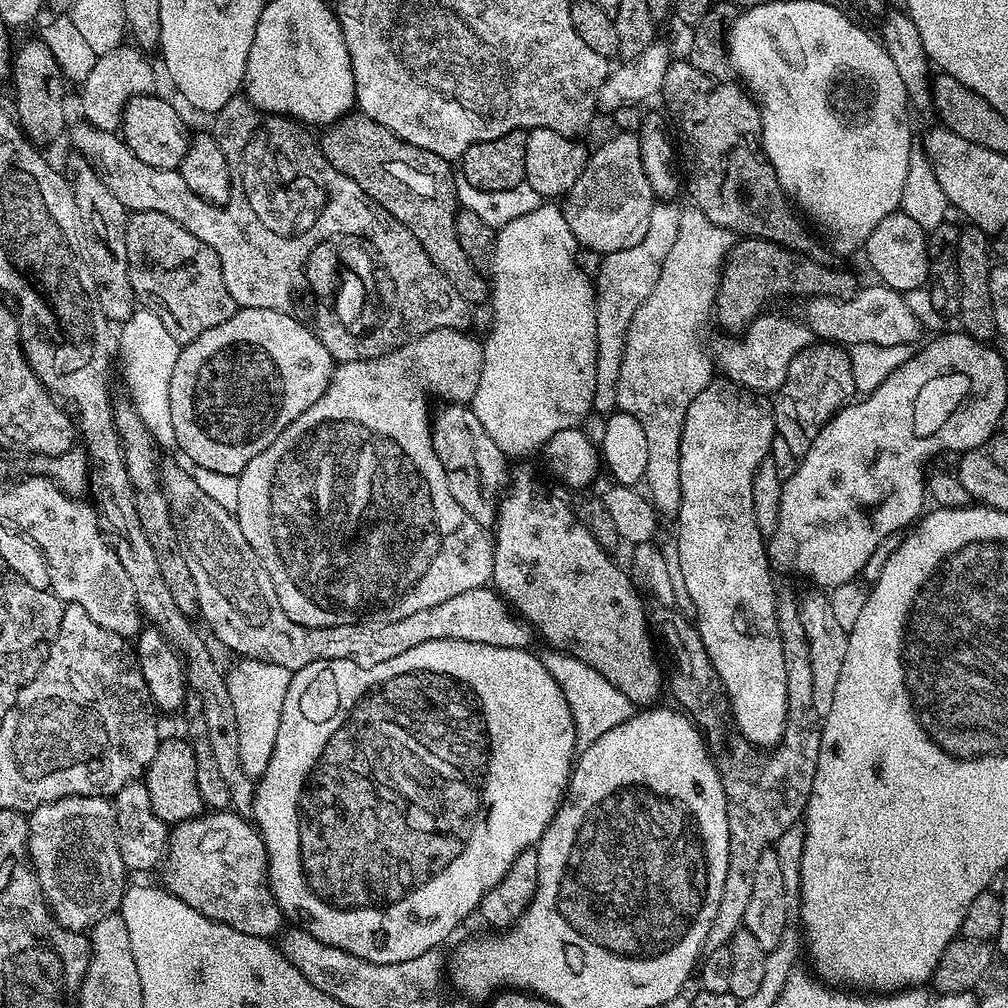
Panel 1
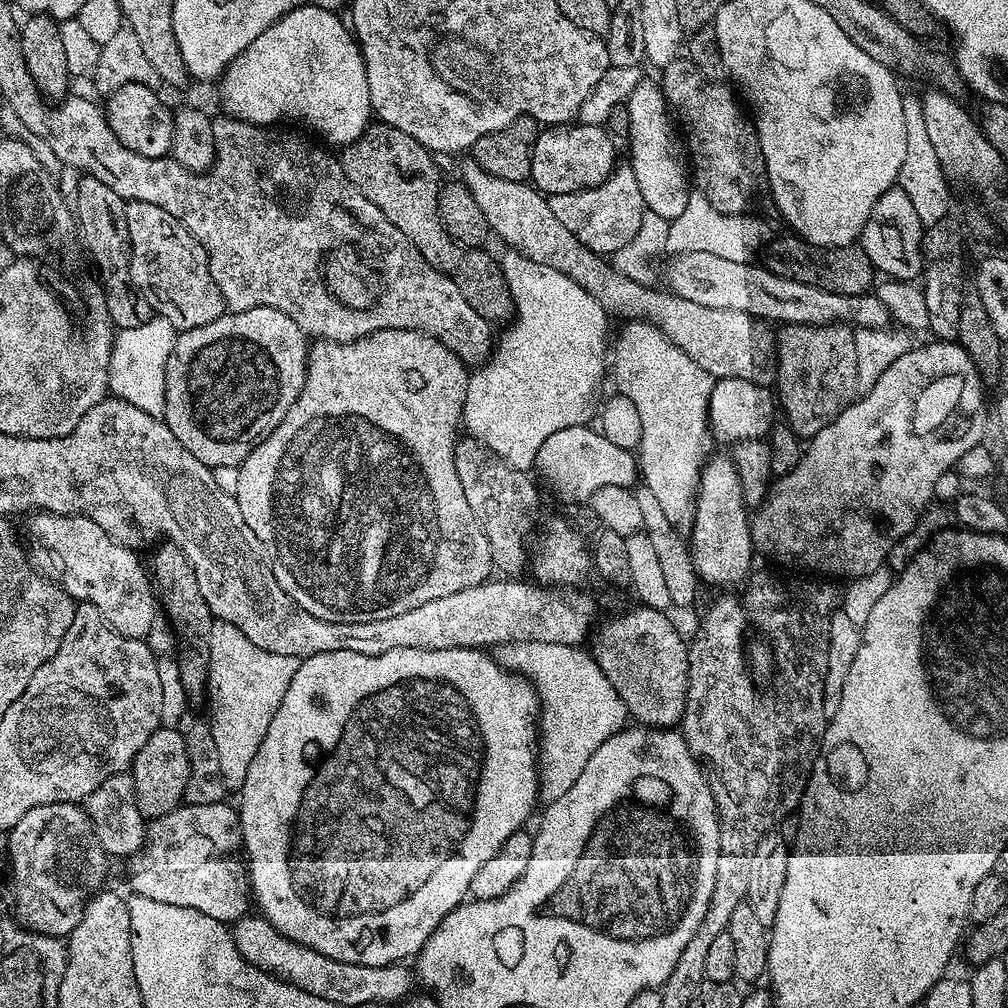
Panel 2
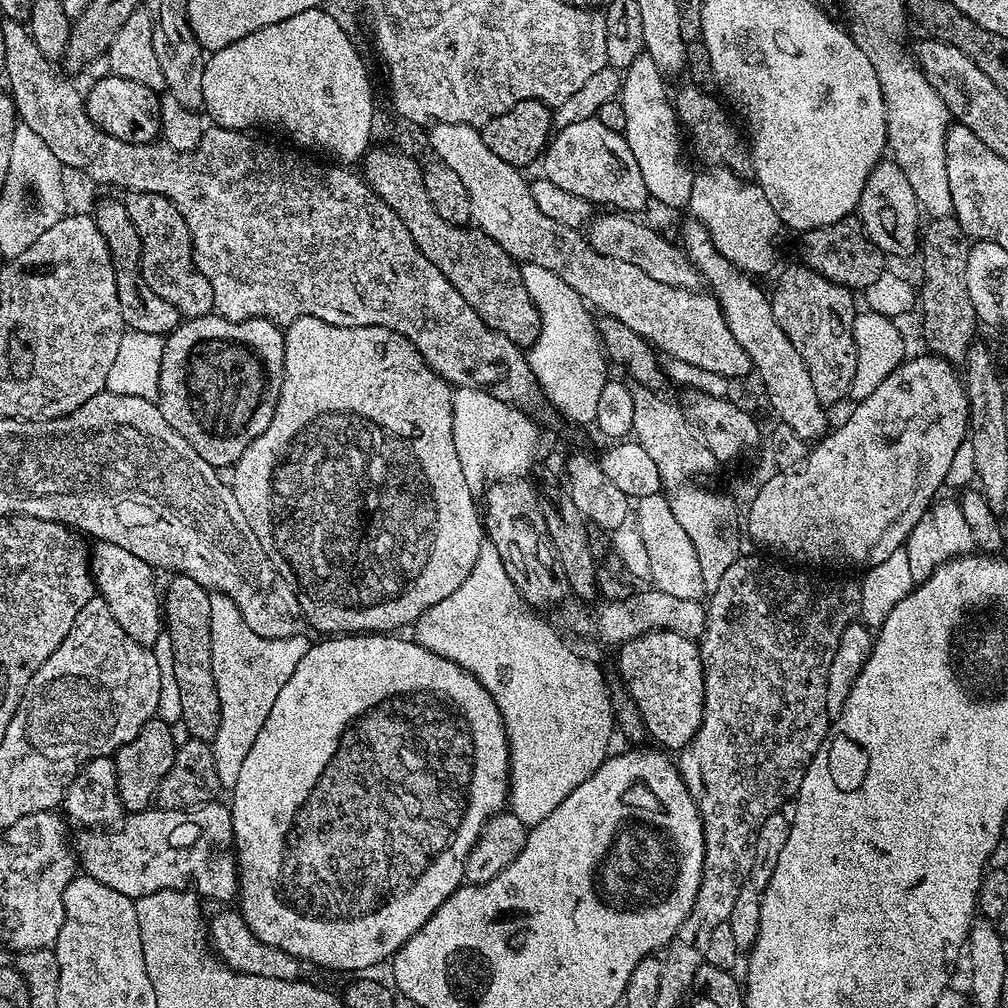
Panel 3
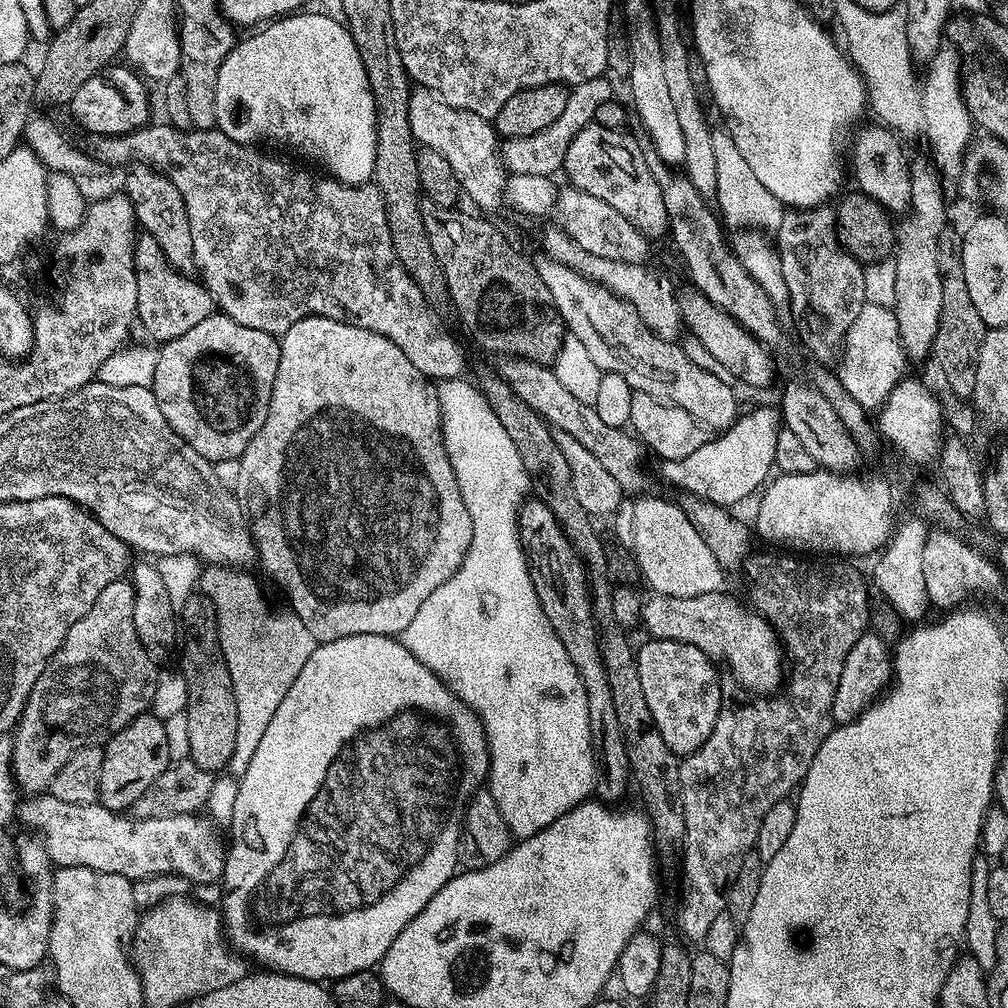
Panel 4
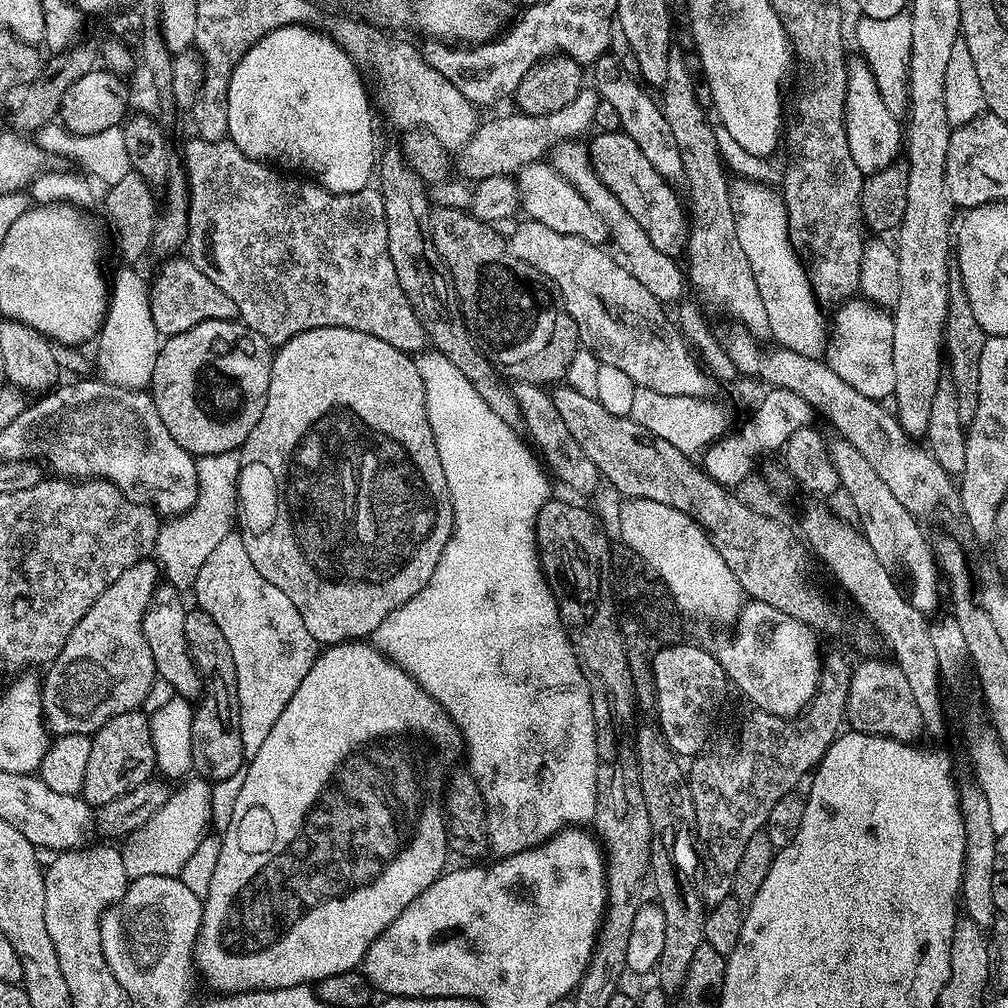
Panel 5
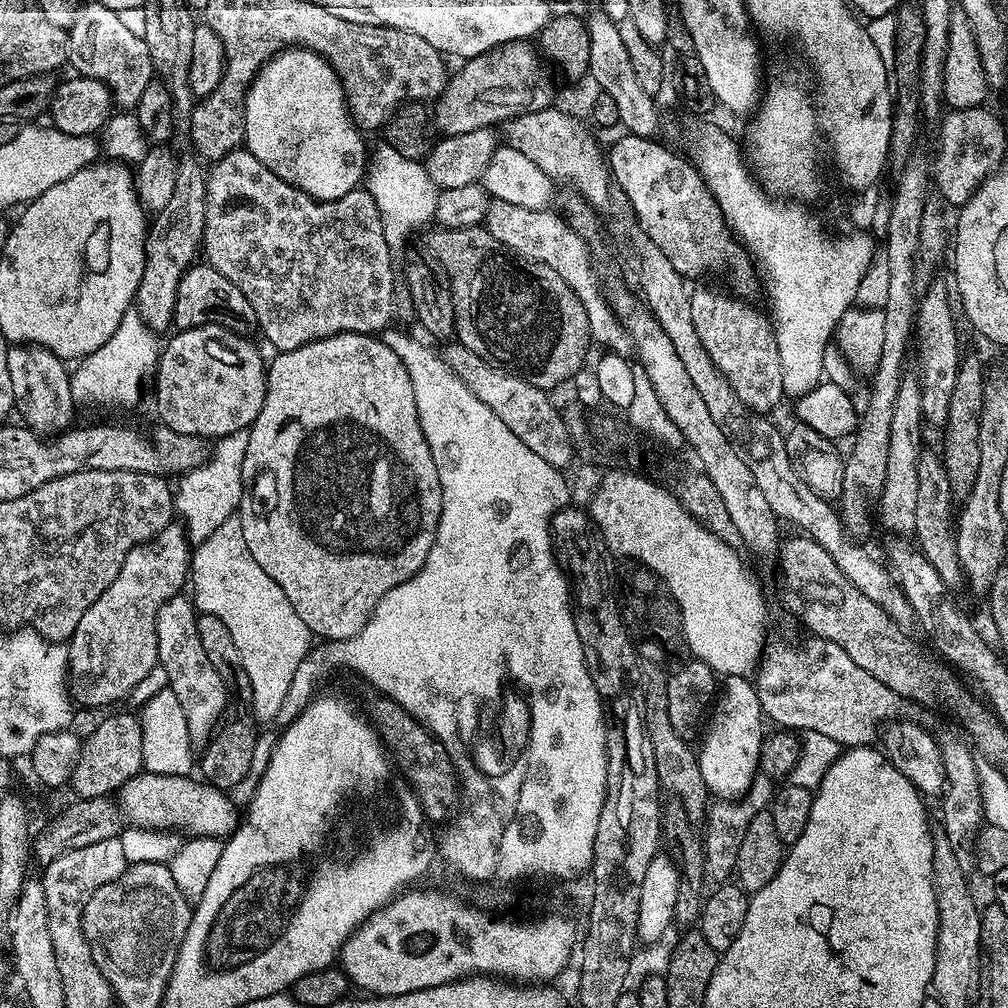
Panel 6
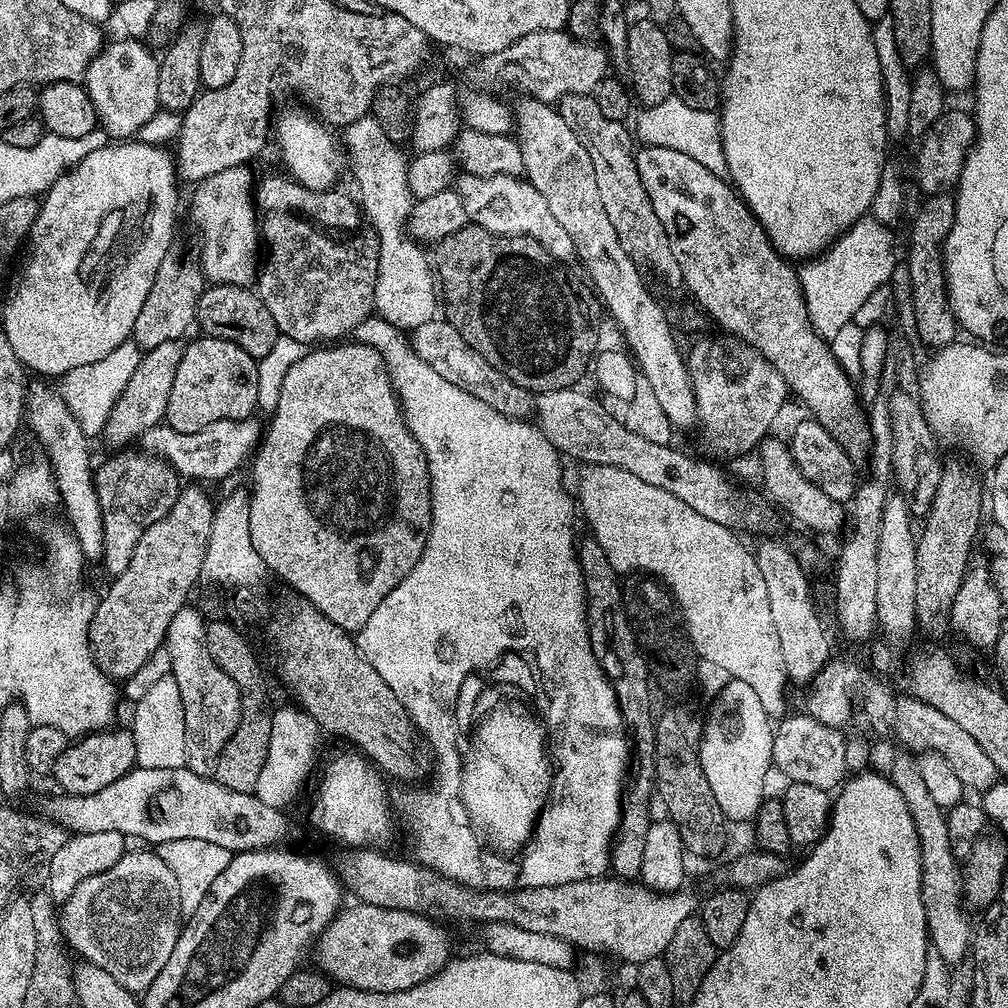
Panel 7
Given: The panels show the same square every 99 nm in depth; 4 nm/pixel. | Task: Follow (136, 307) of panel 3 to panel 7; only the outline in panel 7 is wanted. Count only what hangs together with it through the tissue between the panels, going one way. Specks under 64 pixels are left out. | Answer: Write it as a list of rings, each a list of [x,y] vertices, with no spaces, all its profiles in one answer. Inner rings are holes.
[[[212,284],[205,287],[198,298],[195,323],[200,324],[200,332],[206,336],[222,338],[234,342],[234,346],[242,346],[246,354],[257,358],[270,352],[278,335],[274,326],[274,318],[270,318],[270,310],[260,301],[251,287],[243,284]]]

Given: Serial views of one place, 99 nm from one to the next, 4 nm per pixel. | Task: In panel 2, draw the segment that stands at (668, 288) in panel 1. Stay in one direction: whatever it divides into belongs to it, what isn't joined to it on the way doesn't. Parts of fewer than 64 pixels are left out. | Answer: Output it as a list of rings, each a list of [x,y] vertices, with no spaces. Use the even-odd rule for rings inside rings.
[[[699,190],[690,192],[686,210],[668,225],[667,251],[672,254],[706,250],[709,254],[718,254],[721,258],[727,258],[729,262],[750,264],[757,259],[758,253],[765,244],[764,224],[756,214],[742,216],[726,214],[713,206]],[[630,320],[623,326],[616,349],[610,352],[610,372],[616,375],[615,391],[634,402],[642,422],[638,472],[643,487],[654,494],[670,526],[681,534],[688,534],[694,522],[700,472],[710,455],[708,399],[714,377],[702,370],[690,354],[682,354],[658,326],[646,320]]]

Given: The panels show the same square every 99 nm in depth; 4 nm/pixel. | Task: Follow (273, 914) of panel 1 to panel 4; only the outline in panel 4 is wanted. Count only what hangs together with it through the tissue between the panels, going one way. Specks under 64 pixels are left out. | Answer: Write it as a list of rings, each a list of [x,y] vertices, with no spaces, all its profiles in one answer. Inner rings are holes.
[[[32,794],[24,801],[21,799],[18,804],[18,820],[25,824],[25,829],[31,830],[39,836],[44,842],[46,854],[52,859],[56,868],[65,868],[66,866],[86,866],[90,870],[98,870],[106,874],[120,874],[122,878],[133,882],[143,882],[155,876],[183,876],[191,881],[193,885],[204,883],[217,883],[224,874],[224,858],[226,855],[225,841],[220,841],[220,832],[208,820],[203,820],[203,815],[193,814],[191,816],[171,816],[170,818],[136,818],[131,814],[121,814],[112,812],[109,808],[103,808],[99,802],[87,804],[86,806],[74,806],[72,802],[61,802],[50,794]]]

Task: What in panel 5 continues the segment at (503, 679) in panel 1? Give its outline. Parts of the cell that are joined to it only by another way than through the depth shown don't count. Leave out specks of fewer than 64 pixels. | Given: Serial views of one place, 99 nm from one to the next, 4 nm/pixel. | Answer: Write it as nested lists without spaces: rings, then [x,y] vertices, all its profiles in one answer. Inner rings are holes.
[[[345,642],[325,647],[317,655],[314,666],[310,666],[306,678],[302,678],[298,690],[294,690],[294,698],[290,698],[290,702],[286,702],[286,710],[282,710],[282,715],[278,717],[278,722],[274,722],[269,736],[263,740],[262,750],[258,750],[258,754],[254,754],[247,761],[246,771],[242,776],[244,785],[237,790],[236,801],[232,804],[232,821],[229,822],[228,829],[222,832],[221,854],[218,856],[218,864],[214,869],[214,876],[210,879],[209,894],[202,900],[204,913],[202,914],[200,937],[196,939],[196,958],[194,961],[194,968],[198,973],[199,979],[203,983],[205,980],[210,987],[217,988],[215,990],[217,993],[231,994],[234,992],[278,990],[279,988],[289,988],[299,984],[312,986],[315,985],[317,980],[330,978],[330,974],[342,974],[343,972],[359,969],[364,963],[364,955],[370,950],[374,940],[386,930],[386,926],[390,926],[390,922],[394,922],[394,918],[398,918],[398,914],[402,914],[402,910],[406,910],[406,906],[410,906],[410,902],[414,902],[414,898],[418,898],[418,894],[422,894],[422,890],[429,888],[446,871],[444,863],[447,862],[448,856],[450,857],[450,845],[448,842],[448,821],[444,810],[446,799],[444,783],[448,780],[448,771],[459,760],[461,763],[465,752],[466,745],[464,739],[458,730],[458,726],[450,718],[450,714],[437,700],[430,698],[430,694],[426,694],[426,690],[422,690],[422,686],[416,679],[412,676],[406,676],[404,670],[388,659],[375,644],[371,642]]]

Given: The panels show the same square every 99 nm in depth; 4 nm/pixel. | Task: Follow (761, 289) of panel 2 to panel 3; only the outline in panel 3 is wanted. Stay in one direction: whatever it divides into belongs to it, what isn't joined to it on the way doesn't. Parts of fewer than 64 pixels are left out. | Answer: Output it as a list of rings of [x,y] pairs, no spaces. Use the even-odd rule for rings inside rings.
[[[615,210],[605,211],[605,216],[593,219],[587,225],[586,235],[588,244],[598,254],[606,258],[618,258],[621,262],[630,262],[638,266],[638,270],[650,274],[654,282],[662,282],[666,286],[678,286],[689,290],[696,290],[701,287],[702,281],[698,270],[690,262],[684,249],[679,243],[667,240],[660,232],[655,232],[648,224],[639,224],[639,219],[631,215]]]

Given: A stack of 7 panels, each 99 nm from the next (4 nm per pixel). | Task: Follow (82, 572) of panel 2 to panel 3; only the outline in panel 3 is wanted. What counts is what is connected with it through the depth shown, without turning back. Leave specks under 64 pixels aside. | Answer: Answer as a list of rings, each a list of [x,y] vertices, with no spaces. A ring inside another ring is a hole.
[[[100,542],[95,547],[90,552],[90,567],[97,593],[108,603],[114,622],[134,642],[152,646],[162,631],[162,596],[158,588],[156,592],[157,573],[142,558],[130,554],[130,550],[122,550],[122,546]]]

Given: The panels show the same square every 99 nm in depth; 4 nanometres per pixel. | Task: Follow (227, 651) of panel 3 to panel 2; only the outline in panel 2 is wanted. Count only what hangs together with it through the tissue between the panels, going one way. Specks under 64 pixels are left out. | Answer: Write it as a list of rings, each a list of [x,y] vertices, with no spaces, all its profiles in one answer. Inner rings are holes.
[[[213,623],[208,639],[206,700],[212,703],[210,723],[225,789],[238,790],[244,785],[246,770],[250,770],[250,762],[254,762],[254,754],[258,754],[258,746],[262,746],[262,738],[266,738],[266,730],[270,730],[270,722],[278,714],[299,665],[295,656],[270,654],[270,650],[254,646],[234,626]]]

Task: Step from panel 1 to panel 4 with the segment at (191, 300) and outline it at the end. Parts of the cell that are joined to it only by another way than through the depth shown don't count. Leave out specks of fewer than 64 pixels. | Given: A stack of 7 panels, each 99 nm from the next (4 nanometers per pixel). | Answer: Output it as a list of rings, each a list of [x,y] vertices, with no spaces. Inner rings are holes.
[[[133,163],[125,171],[123,193],[130,198],[134,206],[137,225],[148,232],[154,238],[154,242],[158,242],[168,263],[181,274],[191,273],[194,268],[192,262],[194,238],[190,238],[190,218],[186,214],[182,194],[174,186],[174,182],[170,182],[163,172],[157,172],[147,164]]]

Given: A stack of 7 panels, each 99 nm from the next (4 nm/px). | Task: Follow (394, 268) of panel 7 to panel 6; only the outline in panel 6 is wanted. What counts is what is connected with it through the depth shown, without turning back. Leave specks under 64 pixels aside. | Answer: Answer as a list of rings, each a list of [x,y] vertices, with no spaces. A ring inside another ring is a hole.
[[[380,142],[367,157],[366,190],[370,198],[374,198],[374,206],[378,206],[386,242],[396,254],[405,251],[404,240],[411,238],[415,228],[422,227],[427,220],[435,217],[441,194],[441,189],[436,187],[421,161],[402,158],[402,154],[398,154],[398,150],[387,142]]]

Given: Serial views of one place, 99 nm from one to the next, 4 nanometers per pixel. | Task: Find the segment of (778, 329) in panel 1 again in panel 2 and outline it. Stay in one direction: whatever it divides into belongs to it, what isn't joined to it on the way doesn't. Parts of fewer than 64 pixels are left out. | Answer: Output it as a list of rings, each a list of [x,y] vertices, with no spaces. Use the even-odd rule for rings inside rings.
[[[471,158],[465,160],[462,182],[470,190],[470,194],[474,194],[474,202],[478,202],[478,210],[482,210],[489,229],[495,235],[497,232],[508,243],[507,247],[511,251],[521,252],[526,258],[542,266],[550,266],[550,270],[558,270],[558,274],[566,274],[566,278],[574,278],[574,282],[578,282],[578,286],[582,286],[582,290],[586,290],[586,294],[590,294],[590,298],[598,301],[605,312],[613,317],[624,316],[625,321],[646,320],[649,324],[658,326],[658,330],[662,330],[662,334],[666,334],[666,338],[670,338],[670,342],[674,342],[674,346],[678,346],[682,354],[690,354],[690,358],[694,358],[694,362],[698,362],[698,366],[702,366],[702,370],[706,370],[716,380],[746,378],[746,382],[766,385],[771,385],[775,381],[776,336],[772,334],[768,336],[767,323],[745,312],[698,306],[698,302],[686,302],[686,298],[678,298],[667,290],[659,292],[656,286],[636,284],[633,280],[627,280],[605,257],[598,256],[586,246],[582,246],[582,242],[578,242],[578,238],[574,238],[574,234],[570,234],[570,230],[566,230],[566,226],[562,226],[562,222],[554,218],[554,210],[550,210],[548,196],[545,193],[523,180],[510,182],[506,178],[494,178],[494,174],[482,170],[482,166],[478,166],[475,160]]]

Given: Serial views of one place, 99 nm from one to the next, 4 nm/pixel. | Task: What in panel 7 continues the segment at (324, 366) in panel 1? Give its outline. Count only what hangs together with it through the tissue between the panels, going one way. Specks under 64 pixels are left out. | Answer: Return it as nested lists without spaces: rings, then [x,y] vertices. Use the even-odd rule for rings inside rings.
[[[206,335],[199,339],[189,339],[184,345],[164,411],[168,427],[182,434],[194,434],[194,430],[202,430],[210,422],[249,419],[258,408],[257,357],[246,354],[242,346],[234,346],[229,340]]]

